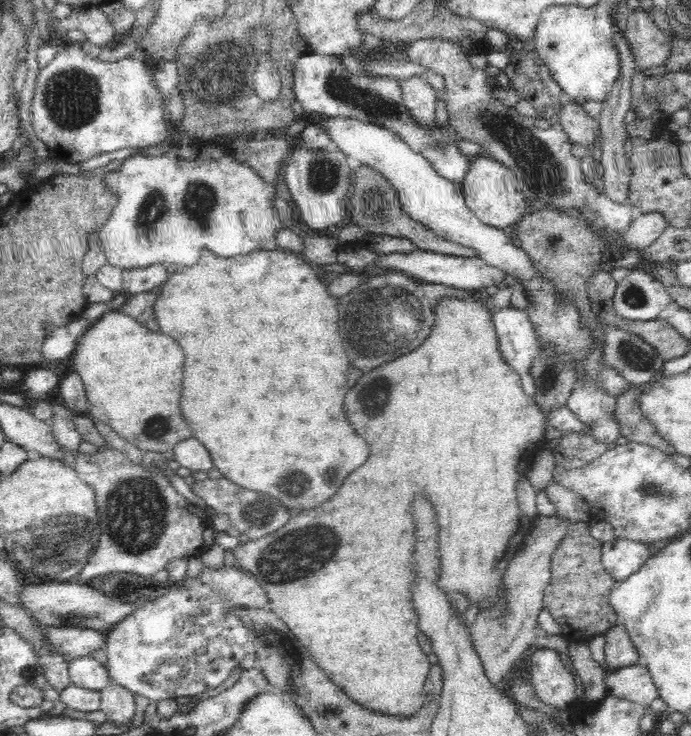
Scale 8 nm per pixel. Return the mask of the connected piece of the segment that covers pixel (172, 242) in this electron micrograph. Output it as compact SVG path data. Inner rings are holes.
M185 138L176 144L171 141L169 147L160 156L147 156L141 152L136 153L126 159L118 171L106 174L105 181L111 188L117 188L117 191L120 192L120 200L118 200L118 204L115 206L110 218L106 221L99 238L108 263L114 264L118 269L144 267L145 264L152 264L152 262L164 262L169 267L182 266L182 264L184 266L191 266L191 264L196 264L198 258L200 258L200 252L204 246L208 250L215 252L218 256L225 256L226 258L228 256L248 254L254 248L278 249L277 234L280 232L280 229L285 228L285 225L282 218L280 218L278 205L276 205L276 200L278 200L278 194L276 194L278 192L276 190L278 182L276 179L264 180L262 174L258 173L256 169L248 165L246 161L240 161L238 156L234 155L232 144L228 144L225 141L220 144L214 142L214 140L204 141L203 138Z

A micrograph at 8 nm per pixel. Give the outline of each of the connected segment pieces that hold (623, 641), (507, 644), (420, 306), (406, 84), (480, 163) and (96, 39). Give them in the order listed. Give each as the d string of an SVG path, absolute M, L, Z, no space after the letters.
M620 625L608 628L604 633L604 666L606 668L622 668L626 665L642 663L642 659L635 651L628 631Z
M557 514L553 517L538 515L534 528L524 536L520 550L502 572L497 594L487 602L472 624L474 647L478 649L486 675L494 683L505 678L507 672L530 647L550 648L560 655L568 654L569 640L548 635L537 622L538 614L542 610L542 596L546 584L550 582L550 558L568 524L568 521L561 520Z
M367 269L358 274L358 284L348 290L344 296L336 298L338 307L338 334L344 342L346 352L350 354L350 367L362 370L364 374L378 368L380 364L386 364L402 354L408 354L416 350L426 338L430 336L431 330L437 323L437 312L441 300L458 299L464 301L482 301L485 299L489 304L489 299L484 291L470 291L448 287L439 283L426 283L416 281L404 271L368 272Z
M419 75L409 78L392 77L392 79L398 81L407 108L420 118L419 122L432 122L435 104L439 98L438 90L433 88L426 78Z
M486 154L476 156L463 185L466 205L480 220L494 228L518 224L531 209L531 204L518 188L516 176L498 160Z
M100 5L72 8L68 17L53 22L53 28L63 33L70 28L80 28L87 40L98 46L105 45L115 36L110 14L102 10Z

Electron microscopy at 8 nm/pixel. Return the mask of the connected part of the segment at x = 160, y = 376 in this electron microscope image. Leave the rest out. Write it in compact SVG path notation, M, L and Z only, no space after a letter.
M107 310L91 322L77 340L76 348L69 357L69 370L76 371L84 381L88 411L93 417L110 425L120 438L134 444L143 452L166 452L192 436L192 428L180 414L180 384L182 384L182 350L174 340L164 334L148 332L136 319L116 310Z

